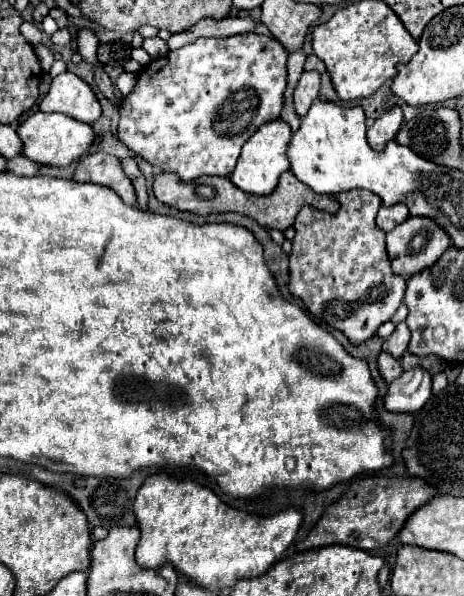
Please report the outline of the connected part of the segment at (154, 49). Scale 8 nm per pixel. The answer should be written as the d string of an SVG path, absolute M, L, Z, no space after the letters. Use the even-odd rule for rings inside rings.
M153 37L153 39L147 39L145 45L143 45L153 60L165 57L169 52L167 42L159 39L159 37Z

